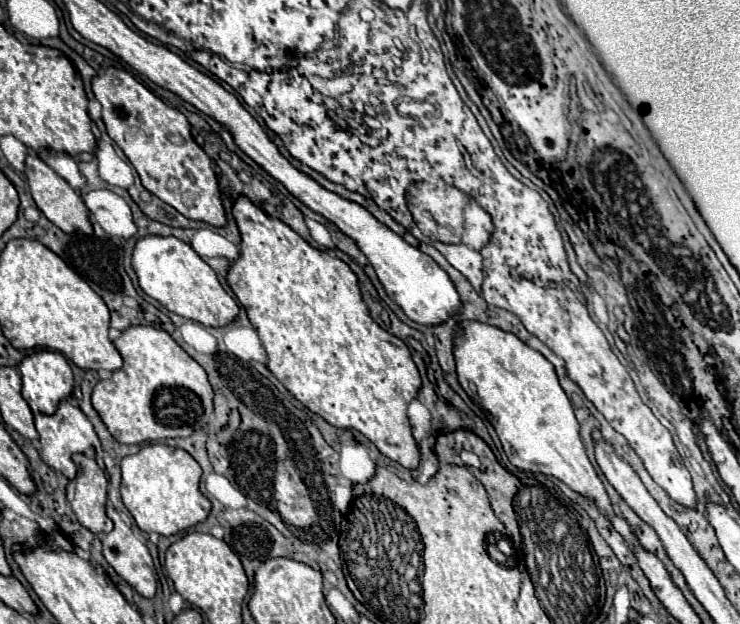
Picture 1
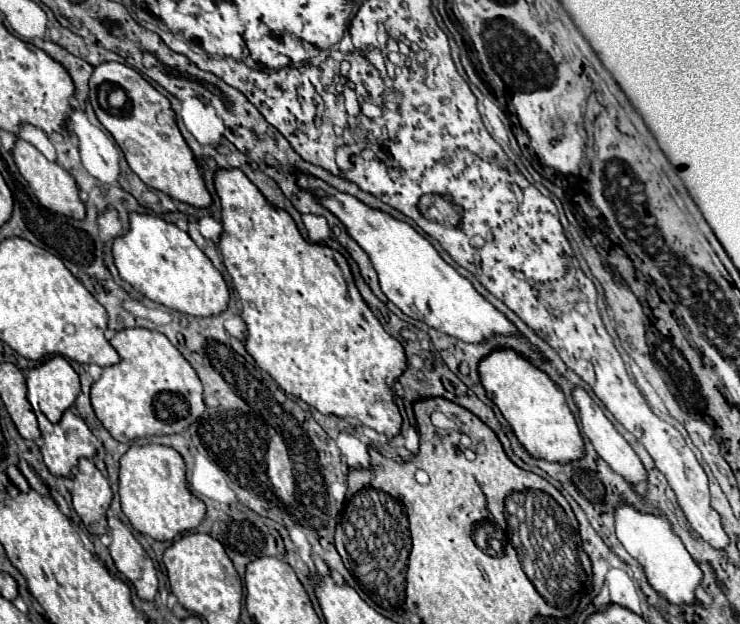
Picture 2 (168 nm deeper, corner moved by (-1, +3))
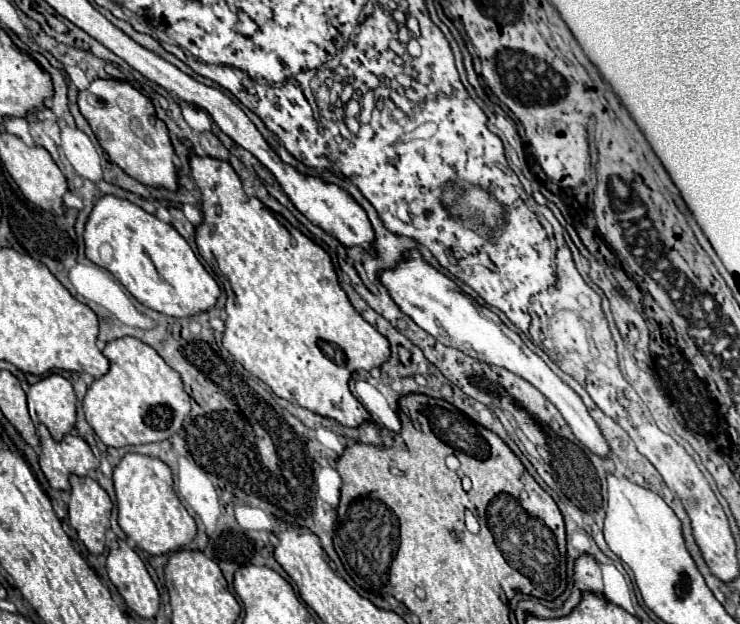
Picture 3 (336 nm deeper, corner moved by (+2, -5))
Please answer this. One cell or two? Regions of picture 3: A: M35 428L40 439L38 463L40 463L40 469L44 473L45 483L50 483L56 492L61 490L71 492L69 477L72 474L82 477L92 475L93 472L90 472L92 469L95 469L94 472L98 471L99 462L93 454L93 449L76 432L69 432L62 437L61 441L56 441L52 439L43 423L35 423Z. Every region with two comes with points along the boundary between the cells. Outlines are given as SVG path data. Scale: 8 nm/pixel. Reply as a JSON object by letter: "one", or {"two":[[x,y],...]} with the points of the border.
{"A":"one"}

